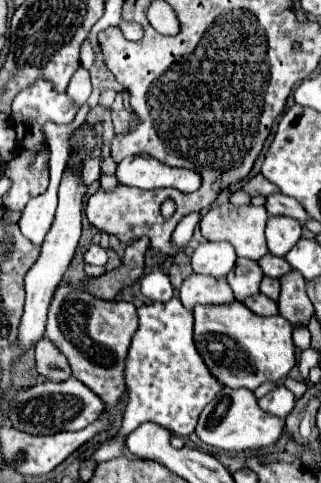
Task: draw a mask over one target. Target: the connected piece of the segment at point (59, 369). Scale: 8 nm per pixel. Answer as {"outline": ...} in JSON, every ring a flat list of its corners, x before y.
{"outline":[[42,338,36,344,36,366,38,372,44,374,48,380,62,382,72,376,70,364,64,360,64,354,48,338]]}

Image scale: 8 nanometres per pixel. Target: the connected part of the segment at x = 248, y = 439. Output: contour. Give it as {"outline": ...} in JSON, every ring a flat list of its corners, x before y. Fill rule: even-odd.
{"outline":[[222,388,212,398,212,402,202,410,198,426,196,426,196,434,202,442,210,446,230,450,230,452,244,452,244,450,258,450,258,448,274,444,280,438,282,428,284,428,284,420,262,412,252,390]]}

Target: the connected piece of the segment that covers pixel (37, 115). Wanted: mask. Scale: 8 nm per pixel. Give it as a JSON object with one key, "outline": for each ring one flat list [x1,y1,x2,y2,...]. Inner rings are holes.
{"outline":[[36,80,30,88,22,90,16,98,14,104,18,106,18,126,16,126,16,142,18,142,18,154,6,162,4,166,4,176,12,180,10,190,4,194,4,208,6,210,18,210,22,212,30,198,36,198,46,192,48,188,48,160,50,160,50,146,48,138,44,134,44,124,54,122,54,124,70,124,74,120,74,114,78,108,72,106,66,94,60,94,52,88,52,84,46,84,44,80]]}

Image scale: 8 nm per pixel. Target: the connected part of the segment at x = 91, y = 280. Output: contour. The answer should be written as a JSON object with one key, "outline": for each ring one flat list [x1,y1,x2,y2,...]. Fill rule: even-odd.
{"outline":[[138,238,136,242,132,242,130,246,126,246,126,252,124,252,124,258,122,258,122,264,110,272,104,272,102,276,94,278,94,276,88,276,82,280,82,288,92,294,92,296,98,296,100,300,112,300,116,298,116,294,138,282,142,272,144,272,144,254,150,246,150,240,148,238]]}

